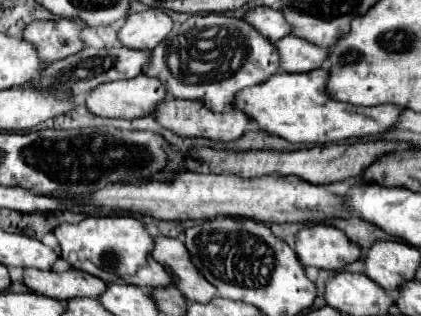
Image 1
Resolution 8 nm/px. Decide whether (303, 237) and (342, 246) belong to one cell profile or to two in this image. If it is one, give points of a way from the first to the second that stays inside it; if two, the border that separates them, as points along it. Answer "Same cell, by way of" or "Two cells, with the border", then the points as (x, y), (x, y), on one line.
Same cell, by way of (312, 249)

